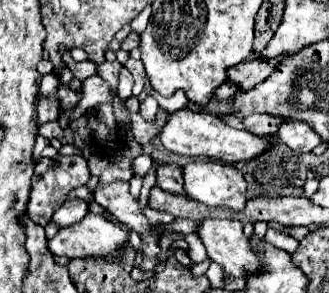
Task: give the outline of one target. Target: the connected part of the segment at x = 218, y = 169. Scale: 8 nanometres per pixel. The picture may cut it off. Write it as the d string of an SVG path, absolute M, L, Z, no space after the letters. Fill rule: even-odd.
M195 161L183 167L185 191L191 199L209 207L243 209L247 181L239 169L217 161Z

